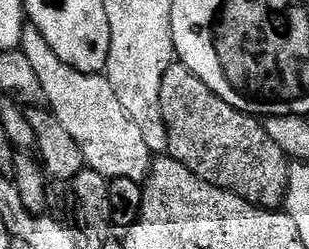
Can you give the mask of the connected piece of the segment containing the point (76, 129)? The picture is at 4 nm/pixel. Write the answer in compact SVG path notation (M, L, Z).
M24 27L19 48L29 58L34 72L41 82L41 90L45 90L46 107L69 130L73 142L81 146L83 163L97 174L106 176L108 181L117 178L133 178L146 181L151 173L153 153L145 146L145 138L138 128L137 122L125 114L125 106L117 102L117 94L113 94L113 86L106 75L93 72L73 70L73 66L65 66L57 54L41 38L41 30Z

